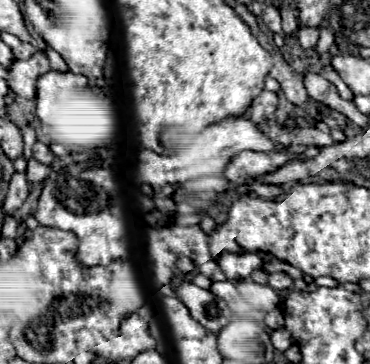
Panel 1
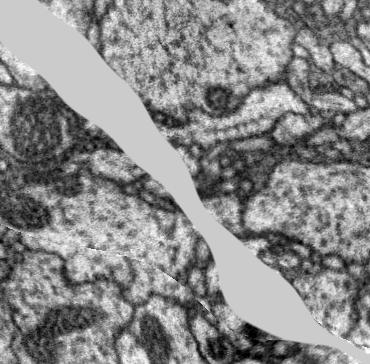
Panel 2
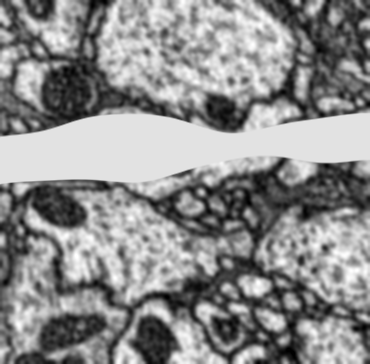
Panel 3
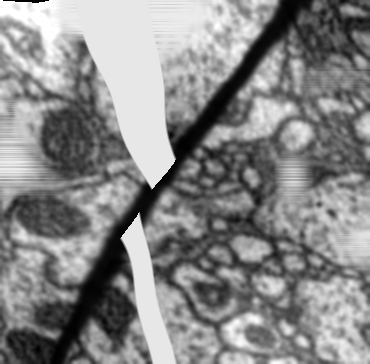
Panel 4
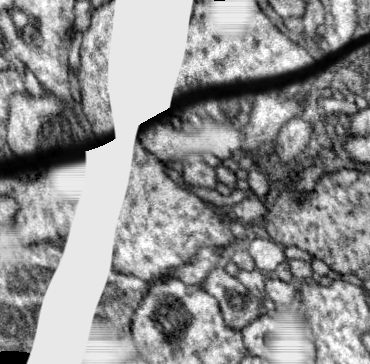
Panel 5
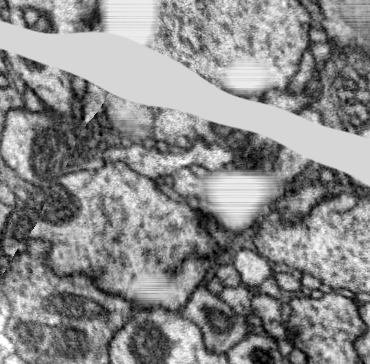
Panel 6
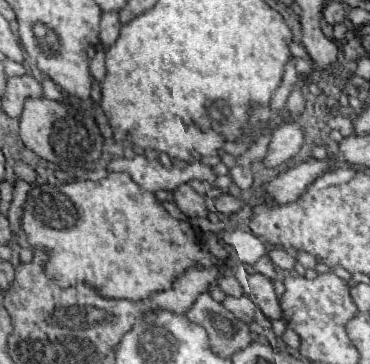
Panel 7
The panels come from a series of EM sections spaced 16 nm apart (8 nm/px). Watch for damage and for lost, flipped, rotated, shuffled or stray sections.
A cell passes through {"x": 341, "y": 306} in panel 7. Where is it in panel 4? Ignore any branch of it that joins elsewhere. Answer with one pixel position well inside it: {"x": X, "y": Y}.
{"x": 335, "y": 311}

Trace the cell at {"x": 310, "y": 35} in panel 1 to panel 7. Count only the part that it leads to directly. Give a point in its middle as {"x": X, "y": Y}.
{"x": 334, "y": 13}

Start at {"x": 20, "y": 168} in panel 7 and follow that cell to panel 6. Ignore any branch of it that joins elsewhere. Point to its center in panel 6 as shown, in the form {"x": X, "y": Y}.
{"x": 3, "y": 193}

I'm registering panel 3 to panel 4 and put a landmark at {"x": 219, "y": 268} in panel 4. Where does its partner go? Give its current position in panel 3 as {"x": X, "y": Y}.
{"x": 229, "y": 303}

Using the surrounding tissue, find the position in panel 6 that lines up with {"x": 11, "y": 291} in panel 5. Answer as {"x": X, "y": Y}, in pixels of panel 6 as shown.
{"x": 45, "y": 312}

